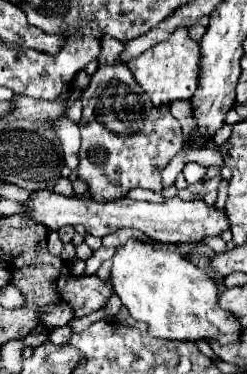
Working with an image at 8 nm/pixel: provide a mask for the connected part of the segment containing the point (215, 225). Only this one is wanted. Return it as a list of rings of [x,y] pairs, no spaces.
[[[36,192],[32,200],[26,200],[24,206],[28,208],[28,216],[32,216],[36,222],[42,222],[48,230],[58,230],[66,224],[76,226],[82,224],[88,234],[104,238],[106,234],[112,234],[120,228],[136,228],[144,232],[148,238],[154,242],[200,242],[206,236],[220,236],[230,228],[228,216],[224,210],[218,210],[218,206],[208,206],[204,200],[194,200],[186,202],[180,200],[178,196],[168,198],[164,202],[134,202],[128,198],[112,200],[112,202],[96,202],[92,198],[66,198],[56,192]]]

